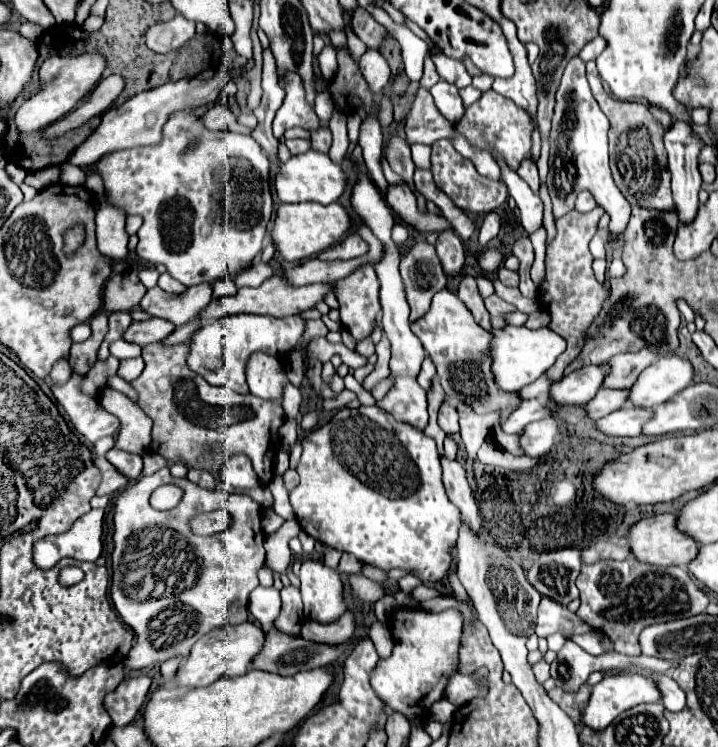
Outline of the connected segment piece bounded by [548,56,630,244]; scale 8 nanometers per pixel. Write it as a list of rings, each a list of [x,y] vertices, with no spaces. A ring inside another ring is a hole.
[[[576,56],[568,62],[560,88],[556,92],[556,108],[550,130],[550,172],[548,172],[548,190],[554,204],[554,216],[560,218],[568,212],[568,204],[576,200],[580,190],[588,190],[596,204],[610,216],[608,234],[610,244],[614,238],[620,238],[626,230],[626,222],[630,220],[630,204],[622,196],[622,192],[614,186],[614,178],[608,166],[608,118],[600,110],[596,98],[586,80],[584,62]]]

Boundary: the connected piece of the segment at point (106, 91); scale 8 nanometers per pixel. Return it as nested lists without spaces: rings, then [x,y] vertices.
[[[108,76],[102,82],[96,84],[94,94],[88,96],[88,100],[84,100],[80,104],[80,108],[76,108],[76,112],[72,116],[66,116],[60,122],[54,122],[50,128],[44,130],[46,138],[56,138],[62,136],[68,130],[74,130],[78,126],[82,126],[86,120],[90,120],[96,114],[102,114],[104,110],[110,108],[110,104],[120,96],[124,88],[124,80],[122,76]]]

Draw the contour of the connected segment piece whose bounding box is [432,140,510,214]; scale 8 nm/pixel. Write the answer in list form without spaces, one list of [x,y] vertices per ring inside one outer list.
[[[438,140],[432,144],[432,174],[434,174],[434,182],[436,186],[462,210],[472,212],[472,214],[488,214],[498,210],[500,206],[506,204],[508,200],[508,188],[504,184],[504,180],[490,180],[486,176],[480,176],[474,170],[474,164],[468,158],[462,158],[452,142],[446,140]]]

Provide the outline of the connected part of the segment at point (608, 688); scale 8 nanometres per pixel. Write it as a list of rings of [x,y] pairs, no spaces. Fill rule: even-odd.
[[[626,672],[626,674],[610,674],[604,676],[602,682],[598,682],[590,694],[590,700],[586,702],[584,710],[582,710],[582,726],[590,726],[594,730],[602,730],[606,728],[620,712],[642,704],[642,702],[660,702],[662,694],[658,694],[658,686],[654,686],[654,682],[650,682],[650,678],[644,678],[636,672]]]

